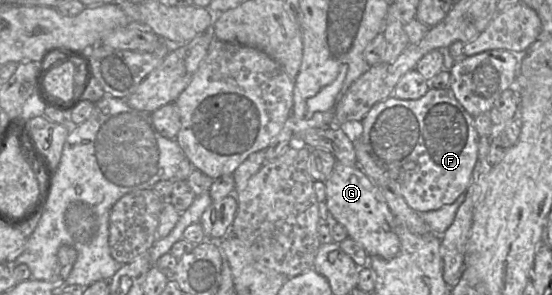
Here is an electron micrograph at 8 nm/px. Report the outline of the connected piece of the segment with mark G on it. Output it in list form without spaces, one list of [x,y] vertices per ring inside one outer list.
[[[336,162],[331,175],[325,181],[326,205],[332,216],[342,224],[348,237],[357,242],[369,256],[391,259],[400,250],[395,233],[395,221],[385,197],[374,182],[357,165]]]

